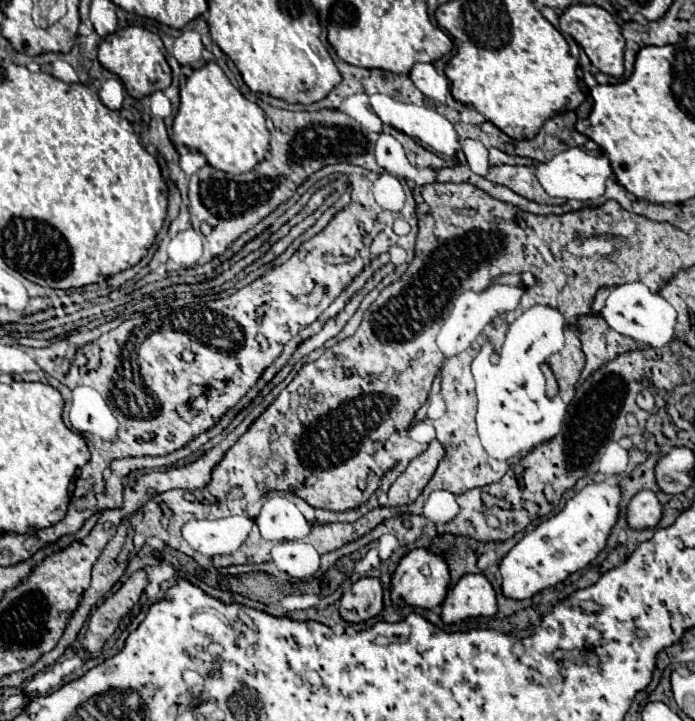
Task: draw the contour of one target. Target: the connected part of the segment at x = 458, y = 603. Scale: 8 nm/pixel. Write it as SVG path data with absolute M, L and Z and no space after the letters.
M466 574L452 586L440 606L440 618L444 624L462 622L476 616L494 616L496 596L494 588L484 574Z

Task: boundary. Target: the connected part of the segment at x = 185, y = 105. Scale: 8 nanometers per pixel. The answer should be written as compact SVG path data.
M206 62L202 68L194 70L180 88L180 98L180 110L172 126L175 143L198 150L206 156L212 168L230 174L250 172L260 160L264 160L270 144L264 112L230 84L216 62Z

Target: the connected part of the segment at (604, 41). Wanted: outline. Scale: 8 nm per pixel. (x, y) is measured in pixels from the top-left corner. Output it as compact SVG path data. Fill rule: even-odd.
M574 4L562 12L562 16L559 17L559 29L564 34L570 34L584 48L591 63L600 72L610 76L624 74L624 36L610 12L594 4Z

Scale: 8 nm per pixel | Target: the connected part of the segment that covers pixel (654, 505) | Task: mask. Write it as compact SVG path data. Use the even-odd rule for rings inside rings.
M650 490L638 492L626 508L626 522L632 530L654 528L660 522L660 518L662 518L660 502L656 500L654 492L650 492Z

